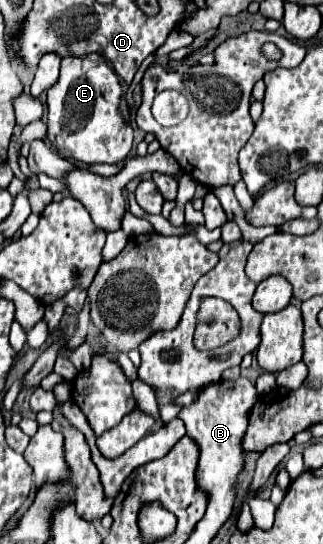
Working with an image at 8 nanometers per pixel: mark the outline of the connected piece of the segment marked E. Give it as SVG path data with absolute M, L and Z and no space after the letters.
M89 53L85 57L63 57L59 81L47 91L47 105L49 105L47 135L53 143L53 149L59 155L75 157L85 163L111 165L111 163L119 163L121 159L125 159L133 147L133 129L119 111L121 95L123 95L121 81L117 73L113 71L113 67L107 65L107 59L101 53Z

